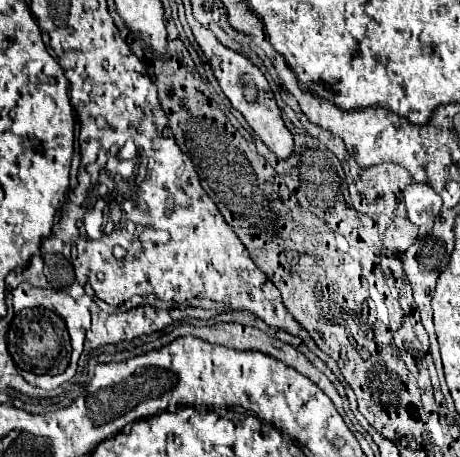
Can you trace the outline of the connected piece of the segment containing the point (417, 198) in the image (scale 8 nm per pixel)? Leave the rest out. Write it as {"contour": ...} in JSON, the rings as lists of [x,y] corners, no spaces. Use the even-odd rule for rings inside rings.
{"contour":[[[411,183],[405,189],[405,205],[411,223],[423,229],[431,229],[441,207],[441,197],[425,183]]]}

